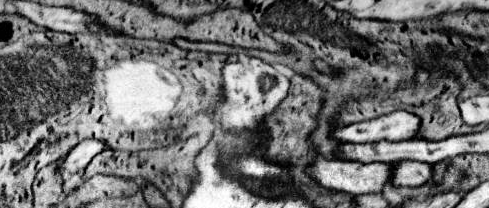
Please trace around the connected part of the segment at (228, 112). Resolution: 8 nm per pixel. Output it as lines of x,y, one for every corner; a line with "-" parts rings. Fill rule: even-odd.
251,57
237,63
227,63
223,69
223,99
215,107
215,119
223,127
235,129
237,133
241,129
255,131
259,129
261,117
277,109
287,91
289,91
289,79
281,75
273,65
261,59

